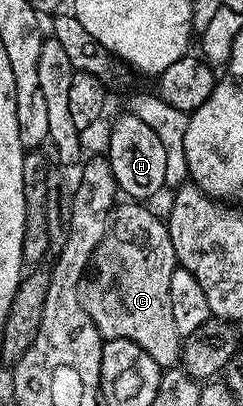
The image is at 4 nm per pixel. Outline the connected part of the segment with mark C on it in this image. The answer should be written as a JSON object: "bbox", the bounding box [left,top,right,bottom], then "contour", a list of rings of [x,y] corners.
{"bbox":[78,203,182,371],"contour":[[[126,203],[130,205],[119,204],[112,214],[110,227],[107,229],[102,242],[96,247],[92,263],[87,265],[81,274],[78,283],[78,294],[80,295],[80,303],[84,307],[84,311],[88,311],[88,315],[92,319],[92,323],[97,327],[98,333],[103,339],[128,339],[132,343],[136,343],[140,347],[144,347],[144,351],[148,351],[148,355],[152,355],[152,359],[157,363],[159,369],[165,371],[175,368],[182,360],[182,339],[180,331],[176,331],[176,323],[172,320],[172,295],[168,295],[168,287],[172,284],[172,271],[176,268],[176,258],[174,248],[172,247],[172,239],[170,238],[170,230],[167,222],[162,221],[153,213],[152,210],[146,209],[142,203]]]}

